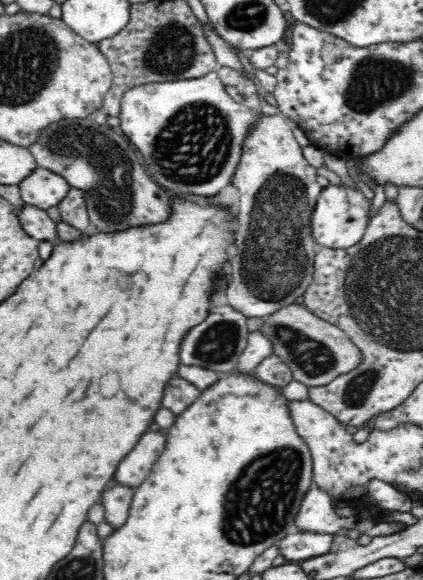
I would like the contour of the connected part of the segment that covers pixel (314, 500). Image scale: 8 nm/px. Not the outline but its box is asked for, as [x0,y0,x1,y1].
[295,483,407,537]

